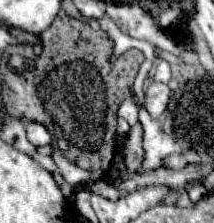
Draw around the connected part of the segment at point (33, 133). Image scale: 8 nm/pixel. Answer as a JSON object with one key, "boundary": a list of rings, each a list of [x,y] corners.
{"boundary":[[[37,122],[27,124],[27,138],[35,146],[45,146],[45,144],[51,142],[51,136],[49,136],[47,128],[43,128],[43,124],[37,124]]]}

